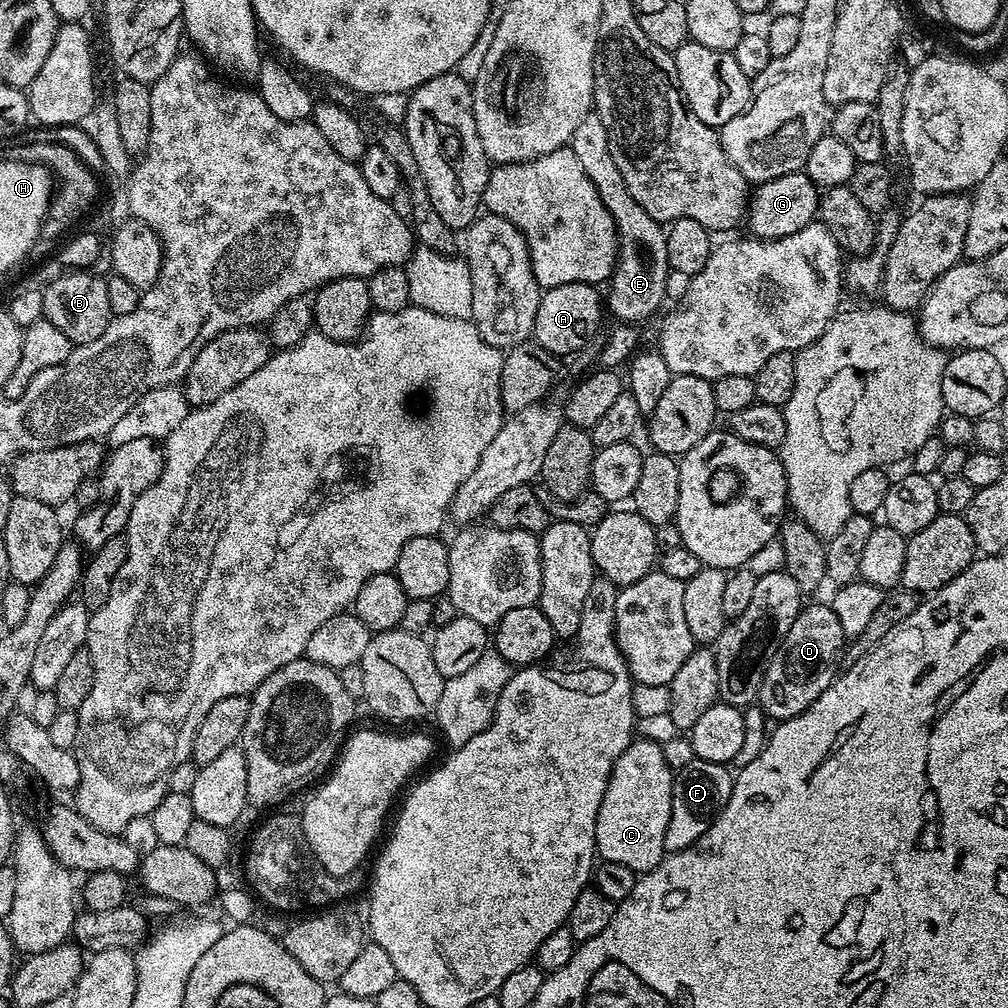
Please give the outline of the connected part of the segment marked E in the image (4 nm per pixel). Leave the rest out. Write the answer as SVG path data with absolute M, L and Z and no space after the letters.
M595 110L586 113L582 118L582 122L578 122L578 130L574 130L570 147L574 158L578 158L578 166L582 166L586 178L590 178L590 182L594 182L594 186L604 203L604 208L610 210L610 214L614 218L618 259L616 269L613 270L610 277L612 289L609 290L608 296L606 292L607 311L609 308L620 319L617 321L640 322L636 320L644 320L647 316L652 316L659 310L660 303L663 302L664 295L668 292L670 269L668 266L668 255L666 254L665 229L662 227L661 221L650 218L650 214L646 214L646 210L642 210L642 206L638 206L638 202L634 202L630 190L626 190L626 182L622 178L622 170L618 170L618 166L612 157L606 122L602 122L602 118Z

